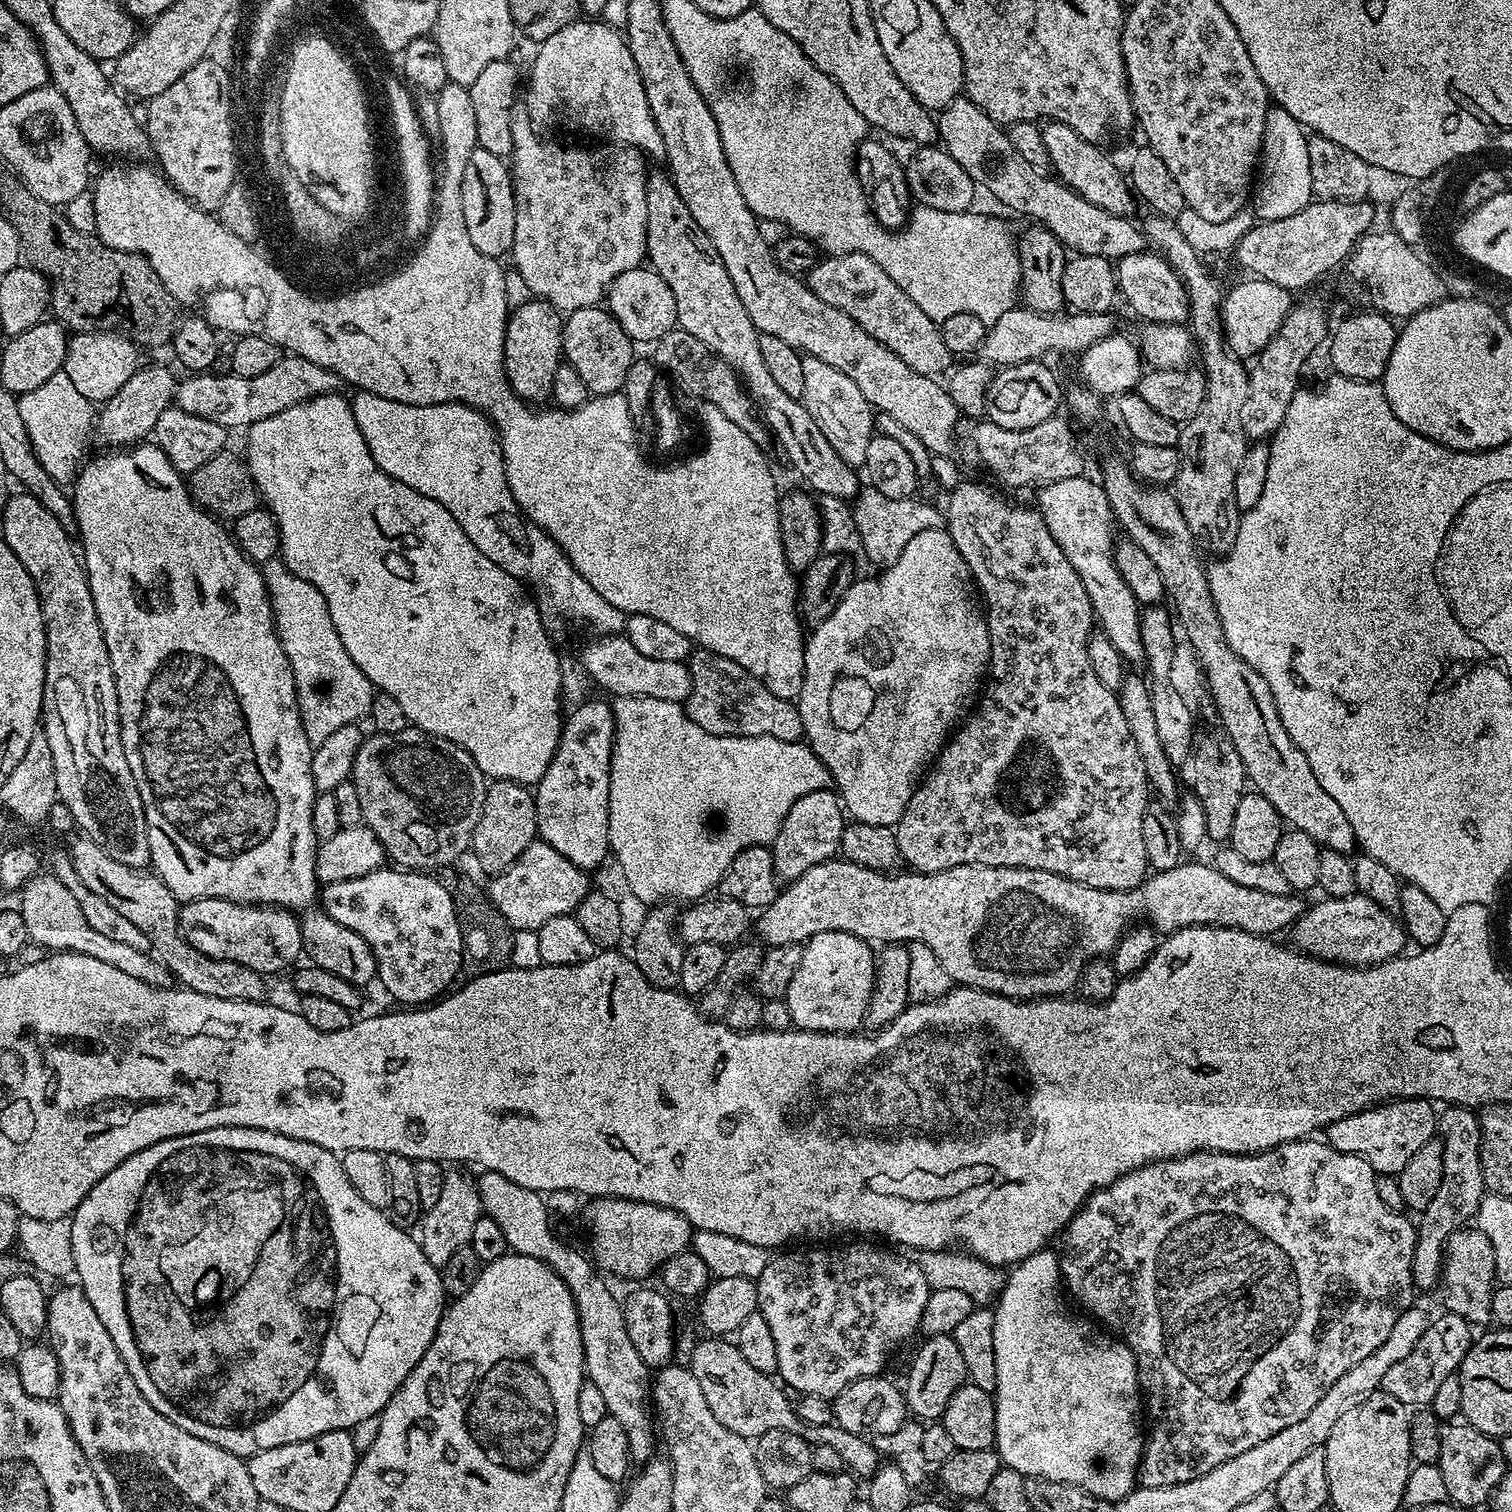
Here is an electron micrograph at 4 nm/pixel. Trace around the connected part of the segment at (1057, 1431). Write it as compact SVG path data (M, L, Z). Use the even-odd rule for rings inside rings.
M1041 1250L1034 1254L1030 1254L1025 1260L1022 1260L1019 1264L1015 1265L1015 1267L1007 1273L1004 1289L1001 1290L998 1299L994 1304L994 1311L996 1313L996 1317L994 1318L994 1366L998 1366L998 1378L996 1379L996 1390L994 1393L994 1399L996 1401L996 1442L994 1451L1000 1456L1000 1462L1003 1467L1018 1470L1018 1474L1022 1474L1025 1478L1046 1478L1050 1482L1066 1482L1070 1486L1078 1486L1083 1492L1088 1492L1097 1501L1109 1500L1109 1502L1115 1502L1129 1496L1129 1494L1132 1493L1133 1488L1137 1487L1138 1473L1142 1467L1144 1458L1146 1432L1145 1429L1140 1429L1140 1412L1142 1416L1142 1385L1140 1383L1140 1375L1138 1374L1138 1366L1136 1365L1134 1354L1123 1340L1117 1338L1115 1335L1109 1334L1107 1331L1101 1330L1091 1319L1083 1318L1084 1320L1079 1320L1078 1317L1072 1316L1071 1310L1068 1309L1069 1301L1066 1299L1065 1293L1061 1288L1062 1277L1060 1275L1060 1257L1055 1251L1053 1253L1048 1251L1049 1250Z

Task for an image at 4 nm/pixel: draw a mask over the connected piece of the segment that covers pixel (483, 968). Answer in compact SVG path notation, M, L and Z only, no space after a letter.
M464 876L450 888L459 930L462 933L463 962L453 980L455 987L463 987L469 981L479 979L486 973L501 971L509 965L514 948L511 925L505 922L501 912L493 906L487 891L477 882Z

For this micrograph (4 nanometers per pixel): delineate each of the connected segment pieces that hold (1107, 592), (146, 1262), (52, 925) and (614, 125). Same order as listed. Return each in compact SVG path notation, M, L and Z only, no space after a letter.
M1081 474L1074 478L1066 478L1062 482L1045 484L1034 501L1035 507L1044 519L1046 530L1058 542L1062 554L1074 566L1078 578L1082 578L1082 586L1086 586L1086 594L1092 603L1092 611L1099 627L1114 642L1114 646L1124 655L1125 661L1138 662L1145 659L1143 644L1140 641L1141 605L1136 595L1126 586L1122 574L1116 565L1114 553L1114 517L1112 507L1106 498L1103 483L1087 480Z
M211 1128L205 1132L195 1132L189 1136L175 1136L169 1140L158 1142L146 1150L138 1150L126 1162L114 1166L90 1194L77 1206L71 1215L73 1226L73 1262L75 1264L75 1275L80 1275L78 1279L79 1287L83 1288L86 1298L90 1298L90 1306L98 1310L98 1318L102 1318L102 1326L110 1330L110 1338L114 1338L114 1346L118 1346L118 1354L122 1362L126 1362L126 1370L134 1378L138 1390L174 1426L186 1430L186 1434L194 1434L194 1438L202 1438L206 1442L214 1442L214 1446L222 1446L222 1450L230 1450L230 1454L247 1458L258 1454L262 1450L270 1450L274 1446L286 1446L290 1442L302 1442L303 1440L313 1440L318 1434L326 1434L330 1430L350 1430L358 1422L376 1420L384 1407L394 1398L394 1394L406 1382L410 1370L418 1366L422 1354L430 1346L434 1334L438 1330L438 1322L444 1317L446 1307L446 1297L444 1287L440 1281L440 1269L434 1268L430 1261L424 1258L420 1249L419 1239L408 1232L403 1232L398 1225L392 1225L391 1219L384 1220L385 1213L379 1208L370 1206L370 1202L365 1202L350 1186L350 1178L346 1178L346 1170L342 1170L342 1162L337 1153L326 1150L314 1142L305 1140L295 1140L289 1136L283 1136L277 1132L267 1132L261 1128Z
M40 872L32 877L20 890L22 900L18 911L23 916L29 939L46 947L49 951L71 951L86 953L90 958L98 958L106 966L115 966L122 974L130 974L138 982L146 982L155 988L166 988L170 984L170 973L166 965L152 954L151 951L135 952L122 942L114 942L98 930L94 930L86 922L85 912L77 900L76 892L68 888L53 873Z
M577 18L570 26L558 30L558 34L550 34L550 38L539 41L537 48L540 49L532 60L532 73L528 76L527 119L541 129L569 128L572 132L589 132L592 136L601 136L604 139L601 141L638 148L645 157L664 162L666 145L650 114L634 54L630 54L627 39L616 32L619 31L613 25L605 24L603 19Z

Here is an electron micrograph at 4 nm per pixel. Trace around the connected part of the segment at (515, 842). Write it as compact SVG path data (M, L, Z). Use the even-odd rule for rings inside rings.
M492 780L485 787L482 814L478 826L474 826L470 845L471 855L480 859L481 870L487 874L505 872L534 839L537 839L535 795L513 780Z

